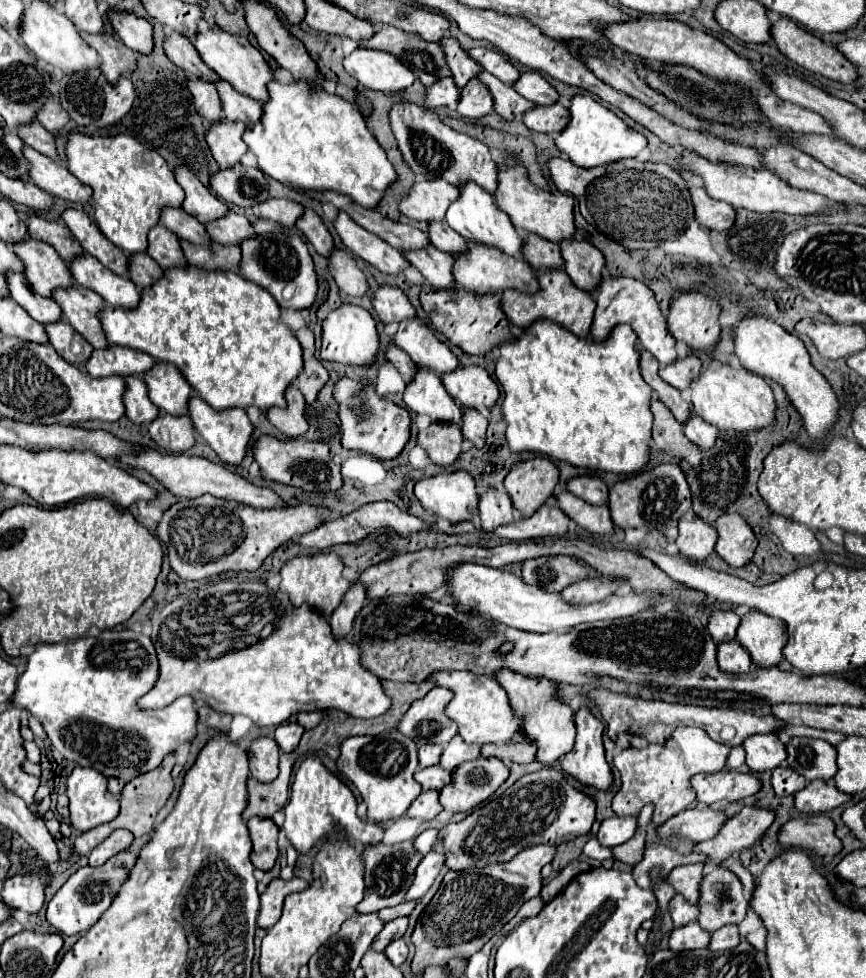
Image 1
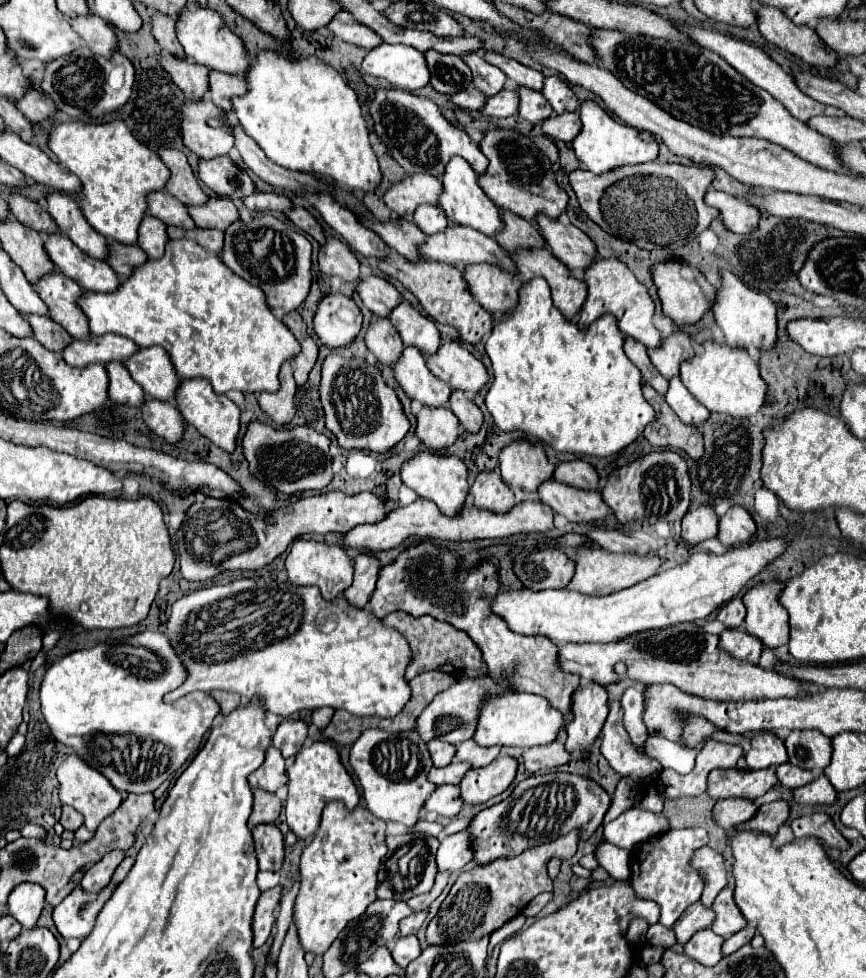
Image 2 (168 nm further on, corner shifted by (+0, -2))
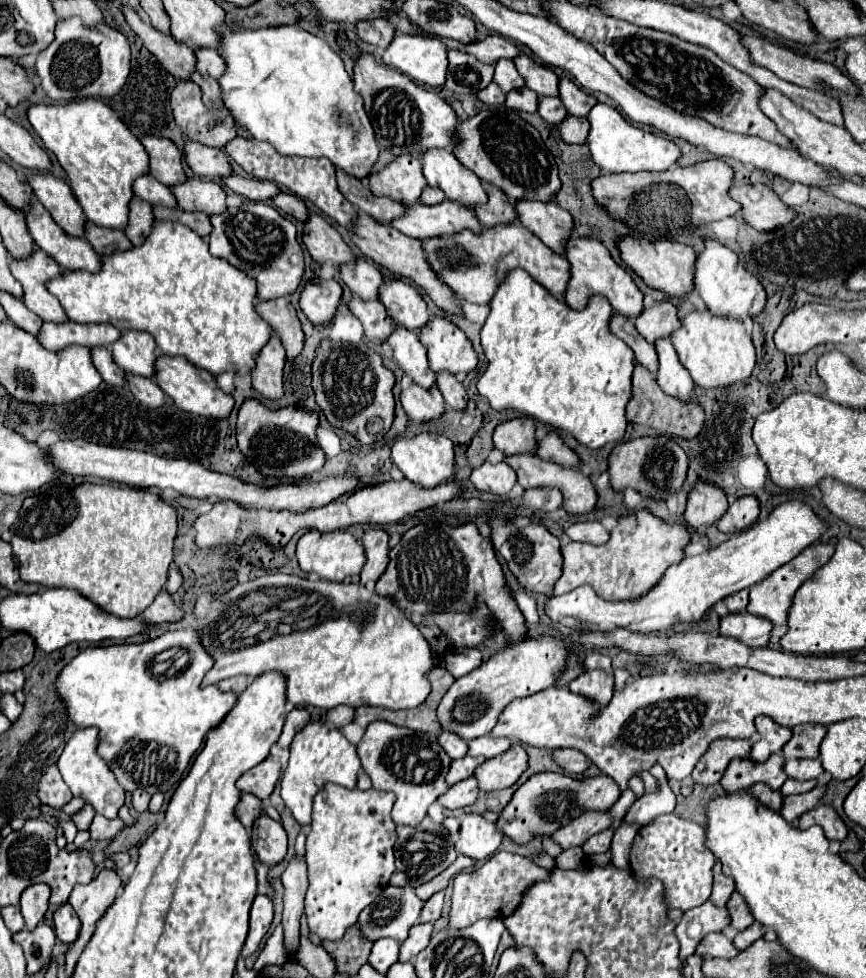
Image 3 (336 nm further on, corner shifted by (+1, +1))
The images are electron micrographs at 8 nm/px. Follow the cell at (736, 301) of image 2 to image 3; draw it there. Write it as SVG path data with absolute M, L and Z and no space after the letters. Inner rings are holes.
M706 239L704 245L704 251L696 259L694 287L710 313L714 313L716 317L734 317L736 321L762 313L766 307L766 291L756 277L746 273L746 269L738 261L738 255L712 239Z

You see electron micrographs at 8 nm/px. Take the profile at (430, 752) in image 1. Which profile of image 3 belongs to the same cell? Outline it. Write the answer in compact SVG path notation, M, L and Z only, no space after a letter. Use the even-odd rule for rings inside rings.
M442 731L438 737L438 743L442 745L442 749L446 749L450 759L460 759L468 753L468 745L466 741L462 741L458 735L450 733L450 731Z

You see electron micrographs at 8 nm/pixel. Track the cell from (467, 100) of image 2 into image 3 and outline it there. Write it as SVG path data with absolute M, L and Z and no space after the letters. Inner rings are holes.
M490 83L486 89L482 89L482 93L476 95L484 105L502 105L506 93L500 91L500 87L494 87L494 83Z

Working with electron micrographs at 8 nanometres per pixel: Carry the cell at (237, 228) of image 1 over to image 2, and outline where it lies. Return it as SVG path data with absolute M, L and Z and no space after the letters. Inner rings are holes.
M211 196L205 204L191 206L189 216L193 218L195 226L217 230L225 230L227 224L233 224L239 218L237 206L223 196Z

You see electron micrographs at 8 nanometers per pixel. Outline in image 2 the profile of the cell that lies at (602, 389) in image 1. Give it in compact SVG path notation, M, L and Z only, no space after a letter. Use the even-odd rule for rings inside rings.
M533 278L531 282L527 282L527 284L523 284L519 288L519 302L517 302L517 306L511 312L507 312L501 322L497 322L493 326L493 332L491 332L489 340L485 342L485 352L487 352L487 356L493 362L493 376L495 376L491 388L489 388L487 396L485 396L485 406L491 412L495 424L503 432L523 432L529 438L541 440L543 444L551 444L559 452L591 454L591 456L603 458L603 456L617 454L619 450L623 450L625 446L629 446L643 432L643 428L653 420L653 416L655 416L653 406L641 394L641 372L639 372L639 368L623 352L623 334L617 328L615 316L613 314L605 314L605 316L601 316L599 320L591 322L587 328L581 330L575 322L567 320L559 310L555 310L553 300L551 300L551 294L549 294L549 286L547 286L547 282L543 278Z

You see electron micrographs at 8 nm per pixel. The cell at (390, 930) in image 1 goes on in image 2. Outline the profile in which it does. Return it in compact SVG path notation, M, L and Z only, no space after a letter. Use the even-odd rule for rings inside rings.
M421 910L421 912L413 912L407 920L403 920L403 924L401 924L401 930L399 930L399 934L401 936L407 936L407 934L415 934L419 928L421 928L421 924L423 924L423 920L427 918L427 914L429 914L429 910Z

